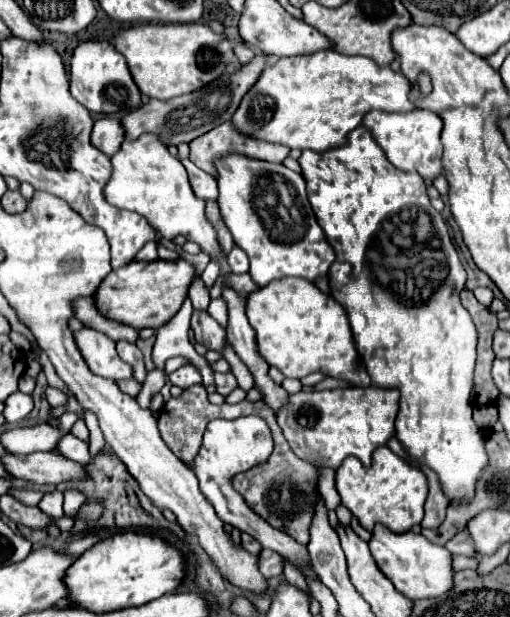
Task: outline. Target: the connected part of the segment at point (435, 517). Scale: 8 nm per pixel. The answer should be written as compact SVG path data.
M418 466L426 478L428 478L428 486L430 486L430 494L426 500L426 514L422 520L422 528L438 528L444 518L446 518L446 508L448 508L448 498L438 482L438 476L432 470L426 470L426 466Z

